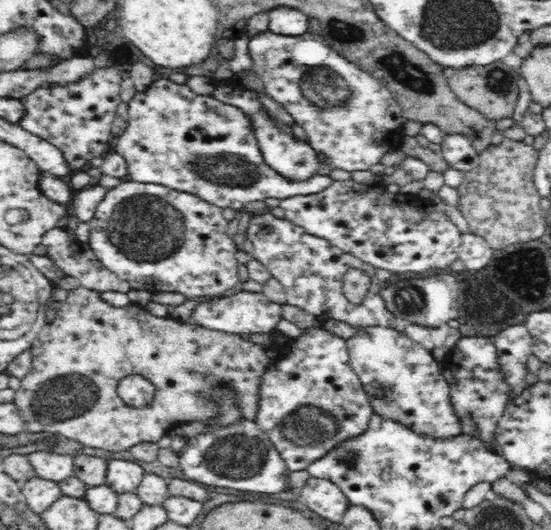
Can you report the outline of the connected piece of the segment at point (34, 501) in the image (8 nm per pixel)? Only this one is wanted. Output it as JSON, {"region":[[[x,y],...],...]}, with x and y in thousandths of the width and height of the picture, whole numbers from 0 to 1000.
{"region":[[[65,898],[40,911],[44,942],[53,957],[67,970],[80,968],[94,951],[100,951],[114,934],[105,908]]]}

